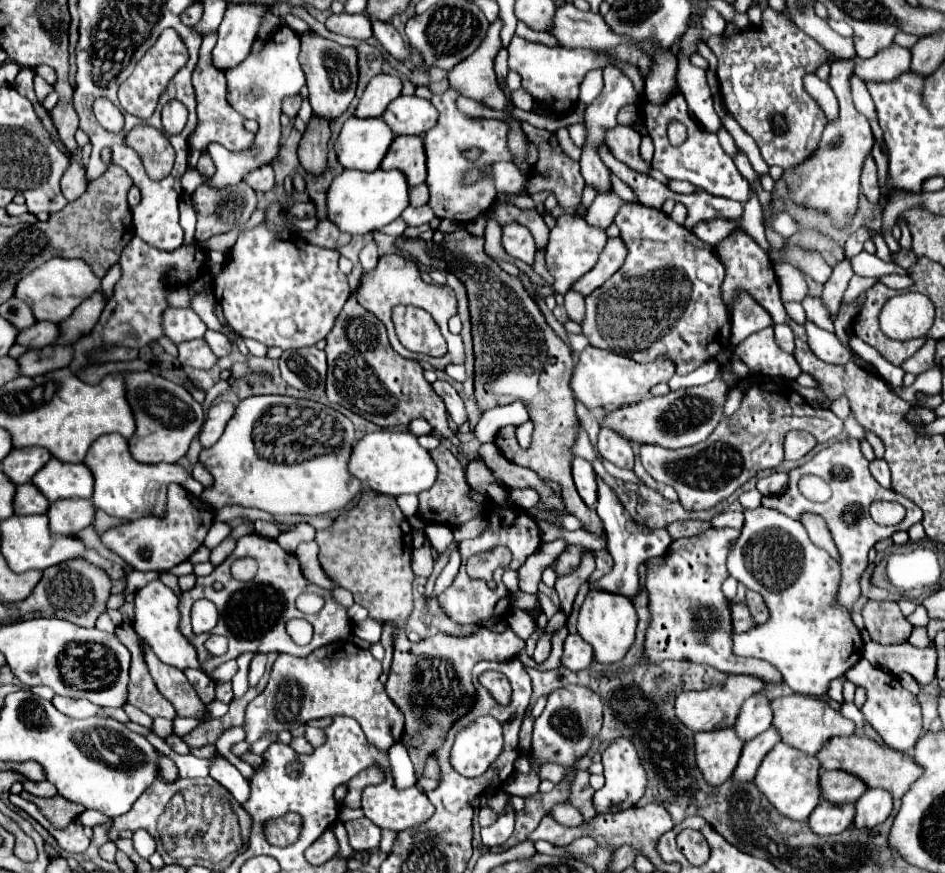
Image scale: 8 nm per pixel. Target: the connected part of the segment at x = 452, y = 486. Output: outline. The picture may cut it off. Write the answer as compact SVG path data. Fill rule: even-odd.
M443 445L433 449L431 457L437 463L439 475L437 475L437 481L435 481L435 485L431 489L419 493L419 515L425 521L443 523L443 525L449 525L449 527L455 527L455 525L465 523L465 521L469 521L473 517L479 517L479 505L475 501L471 501L469 495L467 495L469 485L467 485L467 479L465 479L465 469L457 461L457 457Z

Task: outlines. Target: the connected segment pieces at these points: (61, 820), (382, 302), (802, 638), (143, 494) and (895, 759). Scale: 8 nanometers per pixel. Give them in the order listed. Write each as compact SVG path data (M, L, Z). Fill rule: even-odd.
M23 793L23 797L31 803L35 803L39 807L39 811L51 821L51 825L55 829L65 829L73 819L77 819L85 811L85 807L71 803L71 801L63 799L61 795L57 795L53 799L41 799L41 797L33 797L33 795Z
M399 253L381 257L375 269L363 273L361 285L359 285L359 291L357 291L357 301L359 301L367 311L371 311L375 317L379 317L379 319L385 323L387 335L389 335L389 343L391 343L391 347L393 347L399 355L411 357L411 359L417 359L417 361L423 359L423 361L427 361L429 365L433 365L433 369L439 369L439 371L445 371L445 367L451 365L451 363L463 363L463 361L465 361L465 351L463 351L463 339L461 339L461 335L453 335L453 333L449 333L449 329L447 329L449 317L453 317L453 315L457 313L457 297L455 297L453 289L447 287L447 285L443 287L443 285L429 285L429 283L425 283L425 281L421 279L419 269L417 269L417 265L415 265L413 259L403 257L403 255L399 255ZM395 305L415 305L415 307L421 307L421 309L425 309L427 313L431 313L431 317L435 319L435 323L437 323L439 329L441 329L441 335L443 335L445 341L447 341L447 353L445 353L443 357L433 359L433 357L427 357L427 355L419 355L419 353L407 351L407 349L399 343L399 339L397 339L397 335L395 335L393 321L391 321L391 309L393 309Z
M759 507L753 511L747 509L745 525L743 525L741 537L733 545L733 551L727 561L727 569L729 569L729 575L733 575L747 589L761 593L771 613L765 625L759 625L747 633L733 635L733 655L757 657L771 663L773 667L779 669L779 673L783 675L783 681L795 693L815 695L815 697L825 695L829 683L845 675L847 669L851 669L861 659L861 653L863 653L861 633L851 621L851 611L845 607L839 607L837 603L841 567L827 551L811 543L801 521L789 519L787 515L781 515L779 511L773 511L767 507Z
M109 433L109 435L101 435L91 449L87 451L85 457L87 467L91 469L93 477L95 477L95 491L93 491L93 505L97 509L103 509L105 513L125 519L125 521L135 521L147 515L157 515L163 517L163 507L165 507L165 491L169 487L169 483L181 483L187 491L191 491L193 495L201 495L203 493L203 485L199 481L195 481L191 477L189 471L185 471L185 467L177 465L177 463L157 463L157 465L141 465L137 463L131 455L129 455L129 443L125 437L117 435L117 433Z
M851 735L851 737L835 737L831 739L823 751L817 755L817 759L821 761L821 767L823 769L843 769L843 771L849 771L853 775L857 775L859 779L865 779L865 783L869 787L881 787L881 789L887 789L895 801L899 801L909 785L913 781L917 781L921 777L921 765L915 763L913 757L901 753L901 751L895 751L891 747L885 747L885 745L879 745L875 743L873 739L865 737L865 735Z

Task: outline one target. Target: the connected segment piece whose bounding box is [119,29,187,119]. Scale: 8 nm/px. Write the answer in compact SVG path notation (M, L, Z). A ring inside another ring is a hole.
M167 29L163 31L163 35L157 39L155 45L145 53L145 57L137 63L133 75L123 81L123 85L119 87L119 101L121 101L121 107L139 117L139 119L149 119L157 107L157 101L159 97L163 95L163 91L167 89L167 83L174 76L175 71L183 65L177 65L177 63L185 63L187 59L187 49L183 45L183 41L179 39L179 35L173 31L173 29Z

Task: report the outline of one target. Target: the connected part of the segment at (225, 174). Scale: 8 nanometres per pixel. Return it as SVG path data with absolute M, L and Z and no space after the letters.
M283 25L271 41L267 41L265 49L261 53L251 53L241 65L235 69L225 71L227 77L227 101L247 119L255 119L259 123L259 129L255 133L255 141L249 149L239 152L231 152L218 143L211 143L207 147L210 157L213 157L214 165L217 165L215 175L203 177L199 171L185 171L181 177L183 191L193 193L201 185L209 185L213 189L225 189L231 185L237 185L245 179L249 171L255 171L257 167L269 165L279 151L279 137L281 137L281 99L285 95L295 95L305 85L305 73L301 71L299 63L299 35L291 31L287 25Z

